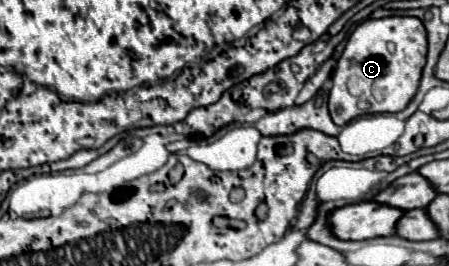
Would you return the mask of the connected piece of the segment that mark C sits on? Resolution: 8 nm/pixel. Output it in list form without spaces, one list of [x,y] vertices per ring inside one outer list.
[[[391,16],[365,20],[349,36],[343,54],[333,70],[329,90],[329,114],[337,126],[365,114],[401,112],[419,88],[427,54],[427,32],[419,18]]]

